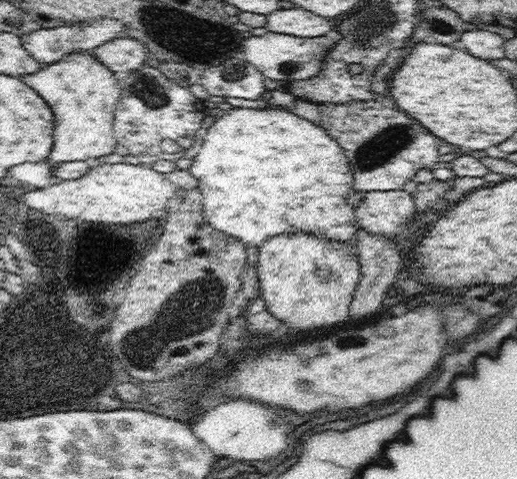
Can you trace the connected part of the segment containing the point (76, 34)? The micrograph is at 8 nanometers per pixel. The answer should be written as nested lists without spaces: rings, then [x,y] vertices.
[[[94,19],[92,23],[74,23],[72,27],[40,28],[31,33],[20,34],[20,41],[38,63],[52,65],[52,63],[64,59],[66,55],[70,55],[74,51],[91,51],[95,47],[118,37],[125,37],[125,25],[121,21]]]

